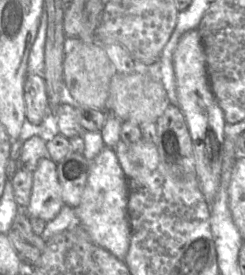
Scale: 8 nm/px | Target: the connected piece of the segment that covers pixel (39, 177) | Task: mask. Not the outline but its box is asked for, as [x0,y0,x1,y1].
[20,157,65,222]

